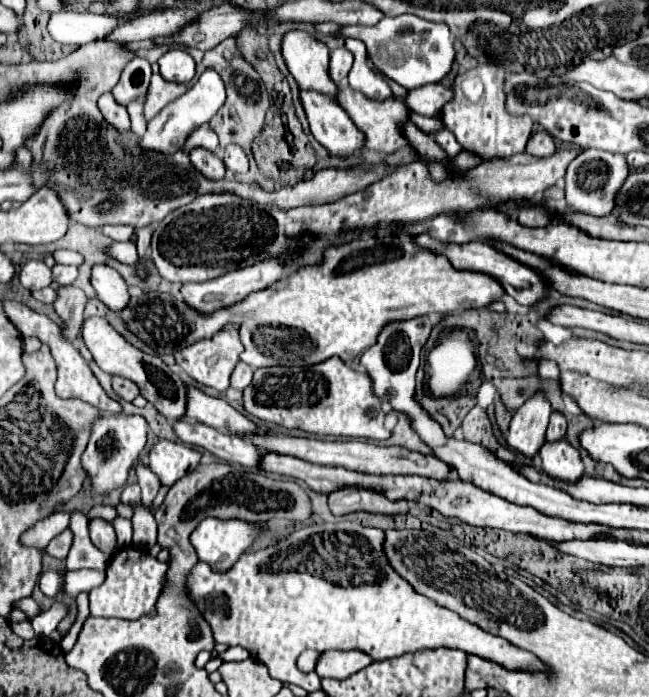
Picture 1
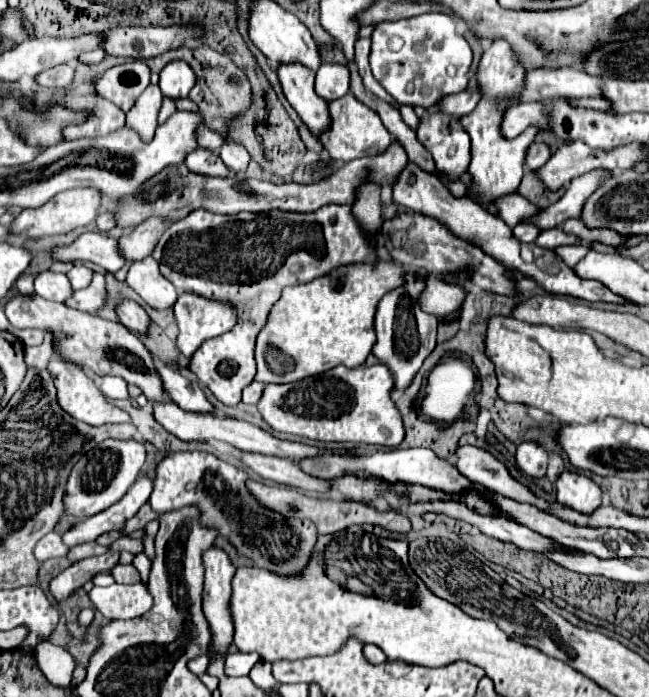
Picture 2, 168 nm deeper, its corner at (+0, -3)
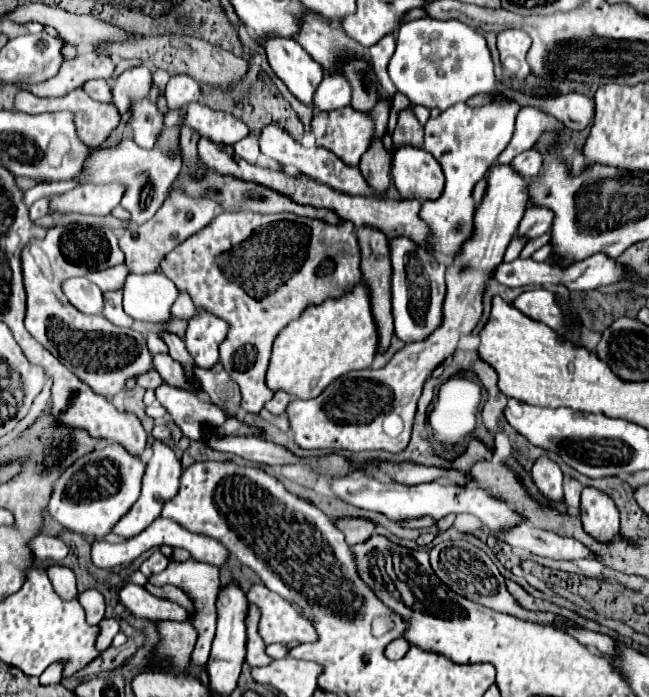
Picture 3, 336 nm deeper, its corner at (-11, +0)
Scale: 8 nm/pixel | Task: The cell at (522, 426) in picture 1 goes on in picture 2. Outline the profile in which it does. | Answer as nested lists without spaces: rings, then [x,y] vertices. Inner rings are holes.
[[[523,441],[515,449],[515,459],[521,471],[529,477],[543,477],[547,469],[547,451],[537,441]]]

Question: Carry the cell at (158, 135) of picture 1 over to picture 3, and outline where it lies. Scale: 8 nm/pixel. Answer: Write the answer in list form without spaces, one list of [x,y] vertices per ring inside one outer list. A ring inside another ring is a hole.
[[[164,128],[160,140],[156,142],[156,148],[144,150],[130,136],[126,136],[116,146],[104,146],[104,148],[96,150],[88,158],[86,170],[80,174],[78,180],[82,184],[102,184],[102,182],[126,184],[126,194],[124,194],[120,206],[130,212],[132,222],[144,224],[162,206],[174,180],[180,174],[180,168],[182,168],[180,160],[176,160],[176,158],[172,160],[172,156],[170,156],[170,150],[178,148],[178,138],[180,138],[180,128]]]

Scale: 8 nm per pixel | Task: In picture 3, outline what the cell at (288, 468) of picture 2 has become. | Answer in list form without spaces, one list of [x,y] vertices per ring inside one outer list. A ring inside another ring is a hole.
[[[344,476],[338,478],[332,484],[332,490],[336,492],[336,496],[340,496],[340,500],[364,508],[364,510],[374,510],[374,512],[382,512],[384,516],[388,516],[390,520],[414,520],[420,516],[434,516],[444,518],[448,514],[472,514],[476,516],[488,530],[498,532],[500,528],[512,528],[516,524],[528,522],[522,516],[518,516],[506,502],[500,502],[496,498],[492,498],[486,490],[478,488],[478,486],[442,486],[440,482],[426,482],[426,484],[416,484],[416,486],[404,486],[404,484],[396,484],[396,482],[384,482],[384,480],[376,480],[376,478],[368,478],[368,476]]]

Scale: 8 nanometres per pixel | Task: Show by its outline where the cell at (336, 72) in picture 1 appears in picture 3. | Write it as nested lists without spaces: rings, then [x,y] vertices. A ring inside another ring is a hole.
[[[324,76],[320,82],[316,96],[314,96],[314,108],[316,110],[338,110],[350,104],[350,84],[342,76]]]

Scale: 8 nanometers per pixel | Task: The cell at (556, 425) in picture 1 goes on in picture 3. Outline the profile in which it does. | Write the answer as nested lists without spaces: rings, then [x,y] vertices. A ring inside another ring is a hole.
[[[564,478],[564,502],[568,508],[568,514],[578,514],[580,512],[580,492],[582,486],[574,478]]]

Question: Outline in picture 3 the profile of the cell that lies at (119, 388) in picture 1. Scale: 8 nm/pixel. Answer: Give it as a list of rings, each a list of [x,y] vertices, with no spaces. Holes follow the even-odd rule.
[[[152,368],[152,370],[148,370],[148,374],[140,374],[140,376],[136,376],[136,384],[138,384],[138,386],[144,386],[144,388],[152,388],[152,390],[156,390],[158,384],[162,384],[162,378],[160,378],[160,374]]]

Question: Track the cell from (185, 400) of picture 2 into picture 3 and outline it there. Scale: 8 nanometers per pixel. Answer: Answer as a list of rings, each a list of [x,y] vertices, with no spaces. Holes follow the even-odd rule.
[[[154,354],[154,368],[158,370],[158,374],[162,376],[164,382],[176,386],[176,388],[186,388],[186,390],[192,390],[190,384],[186,382],[186,376],[184,376],[184,370],[180,364],[176,364],[176,360],[172,360],[168,354]]]

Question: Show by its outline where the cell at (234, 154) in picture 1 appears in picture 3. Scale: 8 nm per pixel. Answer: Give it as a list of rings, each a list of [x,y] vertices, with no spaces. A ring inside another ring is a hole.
[[[250,134],[250,136],[242,138],[240,142],[236,142],[236,144],[234,144],[234,150],[236,150],[236,154],[238,154],[240,158],[244,158],[244,160],[250,162],[250,164],[254,164],[254,162],[258,160],[258,156],[260,156],[258,138],[256,138],[254,134]]]

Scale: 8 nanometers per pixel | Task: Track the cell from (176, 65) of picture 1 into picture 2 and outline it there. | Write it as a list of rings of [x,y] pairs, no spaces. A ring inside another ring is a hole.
[[[171,61],[161,69],[161,79],[159,87],[163,95],[177,99],[177,97],[187,97],[191,87],[195,85],[195,75],[193,69],[185,61]]]

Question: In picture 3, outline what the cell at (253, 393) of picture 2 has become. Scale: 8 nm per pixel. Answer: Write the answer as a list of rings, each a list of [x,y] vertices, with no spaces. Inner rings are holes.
[[[276,392],[276,394],[274,394],[274,398],[266,404],[266,410],[268,410],[268,412],[272,412],[272,414],[282,416],[282,414],[286,414],[286,408],[288,408],[290,400],[292,400],[292,398],[290,398],[286,392]]]

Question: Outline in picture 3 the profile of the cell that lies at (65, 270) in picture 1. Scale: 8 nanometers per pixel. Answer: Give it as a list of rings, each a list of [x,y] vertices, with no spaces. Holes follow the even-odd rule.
[[[120,264],[120,266],[112,266],[108,270],[98,270],[98,272],[90,272],[86,278],[90,282],[94,282],[102,292],[110,292],[110,290],[122,290],[124,288],[124,280],[128,278],[128,266]]]

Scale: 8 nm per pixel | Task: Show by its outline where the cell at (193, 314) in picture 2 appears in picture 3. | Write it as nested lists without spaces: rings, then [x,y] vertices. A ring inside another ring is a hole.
[[[204,310],[188,322],[186,348],[192,354],[198,368],[212,368],[218,362],[218,346],[228,332],[228,324]]]

